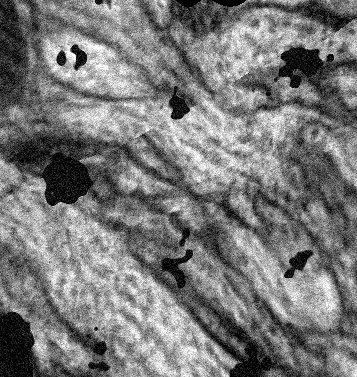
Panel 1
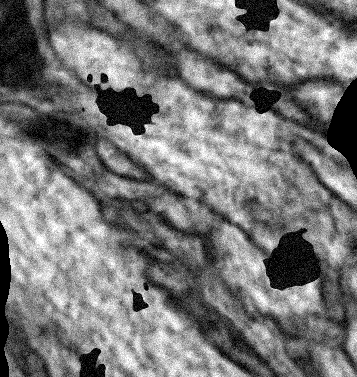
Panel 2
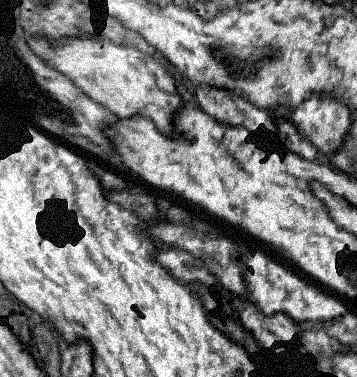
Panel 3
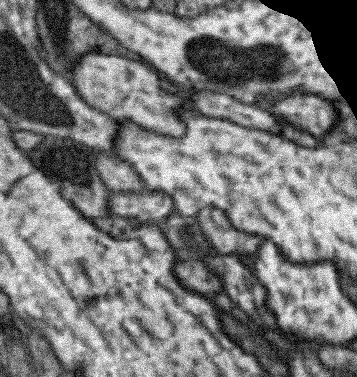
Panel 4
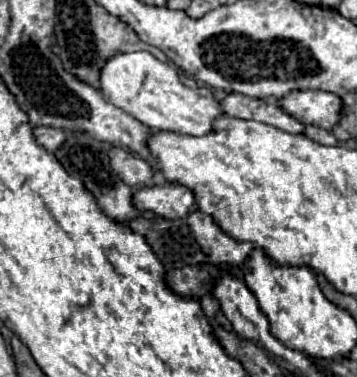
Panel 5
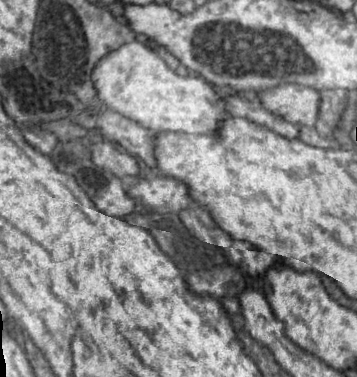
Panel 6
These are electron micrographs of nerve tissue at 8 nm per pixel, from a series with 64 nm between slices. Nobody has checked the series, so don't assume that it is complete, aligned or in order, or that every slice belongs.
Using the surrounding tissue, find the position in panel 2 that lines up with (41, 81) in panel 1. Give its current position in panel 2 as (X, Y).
(50, 66)

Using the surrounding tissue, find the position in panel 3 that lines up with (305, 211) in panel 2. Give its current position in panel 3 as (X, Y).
(306, 244)

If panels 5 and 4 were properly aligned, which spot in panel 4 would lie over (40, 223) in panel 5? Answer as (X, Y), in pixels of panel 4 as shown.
(24, 228)

